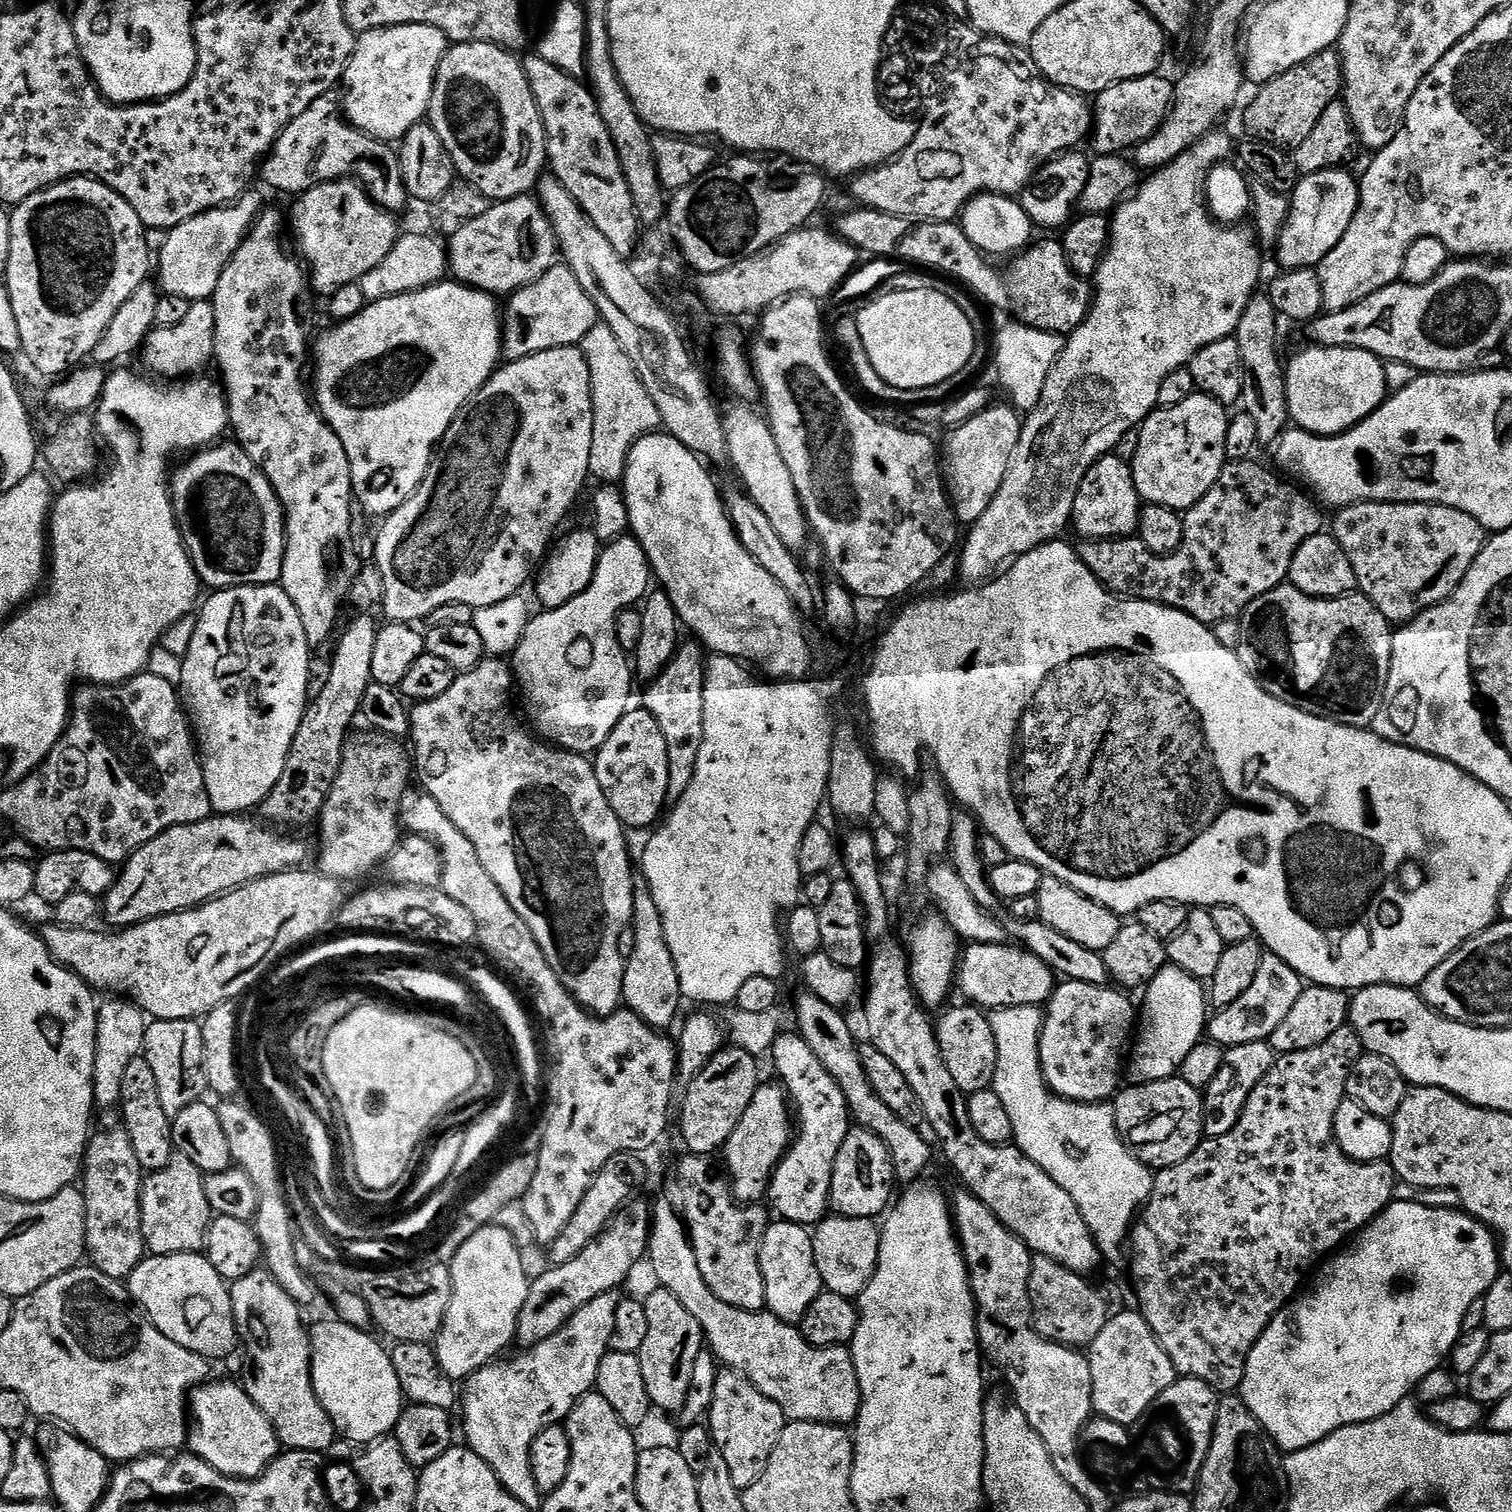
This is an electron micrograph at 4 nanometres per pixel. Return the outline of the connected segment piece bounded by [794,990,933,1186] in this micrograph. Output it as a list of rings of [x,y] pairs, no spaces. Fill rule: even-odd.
[[[804,990],[801,993],[801,996],[796,1000],[795,1031],[804,1039],[806,1046],[810,1046],[810,1050],[814,1050],[818,1062],[822,1062],[822,1066],[826,1066],[830,1078],[834,1078],[834,1082],[838,1082],[842,1094],[846,1094],[851,1119],[859,1127],[870,1130],[875,1136],[882,1138],[892,1159],[897,1181],[904,1186],[917,1183],[923,1177],[920,1175],[927,1170],[928,1163],[932,1160],[933,1145],[931,1143],[928,1145],[920,1137],[922,1134],[920,1128],[911,1128],[906,1122],[902,1122],[898,1118],[898,1114],[894,1114],[894,1110],[890,1110],[890,1106],[886,1106],[886,1102],[882,1102],[882,1098],[878,1098],[878,1094],[874,1094],[874,1090],[870,1086],[870,1078],[862,1066],[861,1045],[856,1044],[856,1036],[852,1033],[847,1018],[844,1017],[845,1013],[841,1009],[822,1002],[822,998],[818,998],[810,991]]]

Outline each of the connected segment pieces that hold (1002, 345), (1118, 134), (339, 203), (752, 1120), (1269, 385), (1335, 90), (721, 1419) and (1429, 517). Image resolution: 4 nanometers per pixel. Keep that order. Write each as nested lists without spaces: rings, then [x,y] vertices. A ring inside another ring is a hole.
[[[1019,322],[1011,323],[1002,325],[996,332],[996,352],[994,348],[994,360],[996,356],[996,376],[1000,379],[1000,384],[1004,387],[1005,394],[1009,396],[1007,399],[1010,401],[1011,407],[1015,408],[1017,413],[1027,414],[1033,412],[1038,406],[1040,395],[1042,394],[1042,386],[1046,382],[1046,378],[1050,374],[1054,362],[1062,354],[1065,337],[1060,336],[1057,332],[1047,332],[1046,330],[1032,328],[1028,324]]]
[[[1161,74],[1143,76],[1142,78],[1130,78],[1117,84],[1112,84],[1106,90],[1095,93],[1092,110],[1092,131],[1090,133],[1090,144],[1092,140],[1093,153],[1096,156],[1118,156],[1135,149],[1147,136],[1155,132],[1156,127],[1164,120],[1164,115],[1168,113],[1172,105],[1173,81],[1167,80]]]
[[[351,178],[314,186],[303,193],[295,204],[296,217],[293,220],[291,217],[290,224],[296,227],[296,240],[300,243],[298,256],[306,265],[313,293],[320,298],[330,298],[342,290],[342,286],[359,284],[366,274],[370,274],[370,270],[374,270],[374,266],[378,266],[378,262],[382,262],[382,258],[386,258],[386,254],[390,254],[390,250],[394,250],[402,235],[402,228],[396,225],[397,217],[377,206],[368,196],[368,191]]]
[[[761,1083],[750,1106],[746,1106],[746,1114],[742,1114],[742,1122],[734,1126],[734,1134],[730,1134],[722,1149],[723,1167],[741,1204],[760,1204],[767,1197],[772,1174],[794,1139],[794,1116],[788,1113],[790,1100],[785,1089],[776,1084]]]
[[[1255,294],[1246,302],[1242,318],[1238,318],[1235,339],[1242,357],[1242,394],[1239,407],[1258,426],[1257,445],[1275,445],[1281,434],[1290,427],[1288,403],[1286,402],[1285,365],[1280,364],[1280,348],[1276,345],[1278,317],[1266,294]]]
[[[1336,50],[1320,52],[1314,58],[1278,74],[1273,80],[1255,89],[1256,97],[1244,112],[1244,128],[1253,140],[1261,140],[1276,148],[1291,150],[1314,130],[1318,117],[1341,95],[1344,71],[1340,66],[1340,53]]]
[[[724,1368],[718,1374],[718,1382],[714,1382],[714,1402],[706,1423],[712,1432],[715,1451],[722,1454],[730,1470],[730,1479],[734,1481],[734,1486],[743,1490],[754,1486],[754,1482],[762,1478],[770,1462],[770,1454],[774,1454],[774,1446],[778,1446],[778,1438],[782,1438],[786,1417],[782,1406],[766,1398],[754,1382],[732,1368]]]
[[[1371,500],[1365,504],[1352,504],[1348,508],[1341,508],[1335,513],[1335,516],[1336,521],[1333,522],[1330,532],[1342,546],[1346,558],[1350,558],[1350,566],[1354,566],[1357,589],[1393,626],[1406,624],[1409,620],[1413,620],[1418,613],[1425,612],[1435,604],[1440,604],[1447,600],[1452,595],[1452,591],[1460,585],[1462,578],[1466,578],[1470,566],[1476,561],[1478,554],[1486,543],[1486,530],[1477,520],[1470,518],[1470,514],[1466,514],[1462,510],[1451,508],[1450,506],[1442,506],[1441,504],[1379,504]]]

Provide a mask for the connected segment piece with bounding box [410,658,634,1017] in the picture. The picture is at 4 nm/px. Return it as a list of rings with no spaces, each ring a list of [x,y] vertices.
[[[486,658],[479,666],[469,672],[461,672],[456,681],[439,698],[430,698],[430,702],[422,702],[411,709],[412,731],[411,747],[414,749],[414,772],[418,777],[419,787],[428,793],[438,806],[442,806],[442,814],[454,822],[470,842],[474,842],[474,850],[478,850],[478,859],[494,882],[498,882],[498,890],[506,894],[506,902],[518,910],[518,918],[530,926],[530,934],[534,934],[534,942],[542,946],[542,954],[546,954],[546,962],[550,962],[550,970],[558,974],[562,986],[575,998],[582,1007],[587,1008],[593,1016],[608,1016],[617,1011],[622,1004],[622,978],[624,977],[624,959],[618,954],[618,938],[622,930],[632,923],[634,910],[634,864],[628,861],[628,844],[624,841],[626,829],[620,819],[610,810],[610,802],[606,802],[606,794],[602,794],[602,786],[598,786],[596,769],[587,755],[578,752],[566,752],[562,748],[549,746],[541,742],[527,727],[520,725],[518,717],[512,713],[512,692],[514,696],[514,677],[511,667],[503,659]]]

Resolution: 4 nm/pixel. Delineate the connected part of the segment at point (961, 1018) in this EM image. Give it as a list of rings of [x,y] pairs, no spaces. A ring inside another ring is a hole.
[[[960,1002],[957,1008],[947,1008],[939,1013],[940,1020],[938,1016],[934,1024],[946,1070],[950,1070],[954,1082],[958,1082],[967,1097],[989,1091],[998,1066],[998,1042],[994,1042],[994,1026],[989,1013],[968,1002]]]

